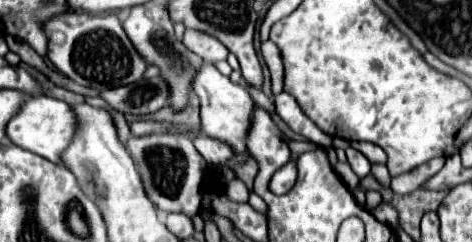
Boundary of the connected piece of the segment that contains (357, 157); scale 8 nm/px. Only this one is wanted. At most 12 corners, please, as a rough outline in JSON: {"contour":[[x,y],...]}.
{"contour":[[347,148],[353,172],[359,178],[371,174],[371,164],[355,148]]}

